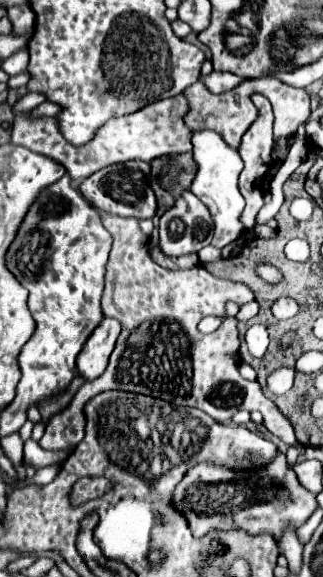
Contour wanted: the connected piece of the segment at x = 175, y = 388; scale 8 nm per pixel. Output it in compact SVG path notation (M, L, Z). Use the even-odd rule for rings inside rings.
M108 215L104 219L104 227L112 233L114 245L106 265L102 313L118 319L122 323L122 333L110 355L106 371L98 379L86 381L76 391L70 405L50 417L40 445L48 451L74 449L82 441L86 425L82 407L88 399L106 389L124 389L158 397L174 405L196 407L218 423L230 421L240 409L260 411L266 419L268 431L286 445L294 445L294 427L288 417L280 413L274 401L264 397L258 383L246 381L240 375L238 363L234 361L234 355L238 355L240 349L238 321L236 317L226 317L224 305L230 299L236 303L252 301L254 293L244 283L218 279L206 271L206 263L221 259L221 250L206 246L198 253L199 263L192 269L168 271L152 261L148 237L140 231L138 219ZM208 315L226 317L226 321L222 321L214 333L204 335L198 331L198 323Z

